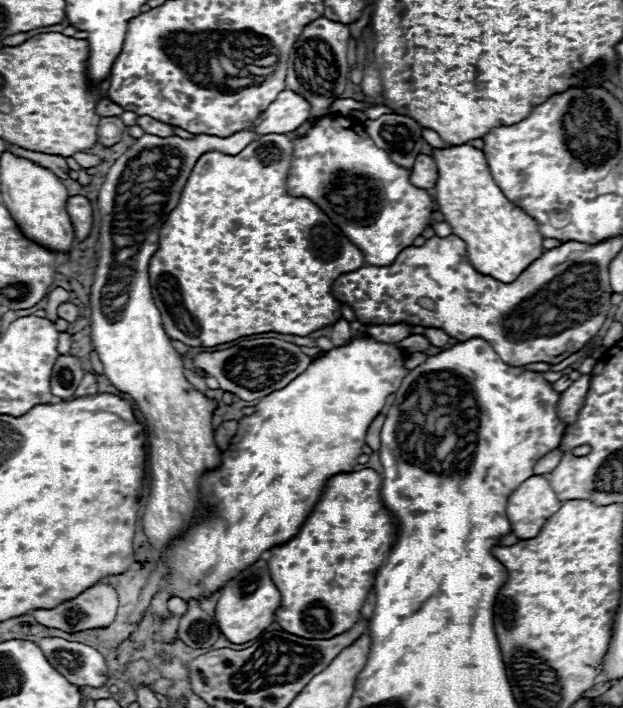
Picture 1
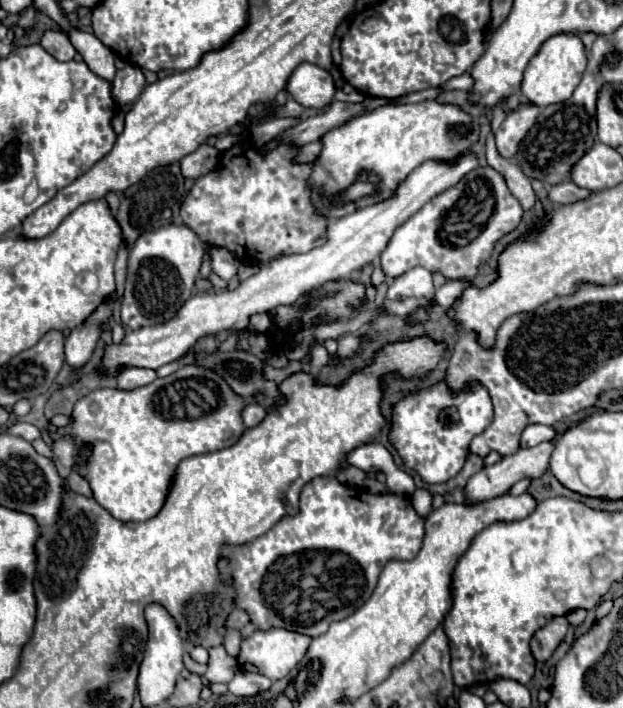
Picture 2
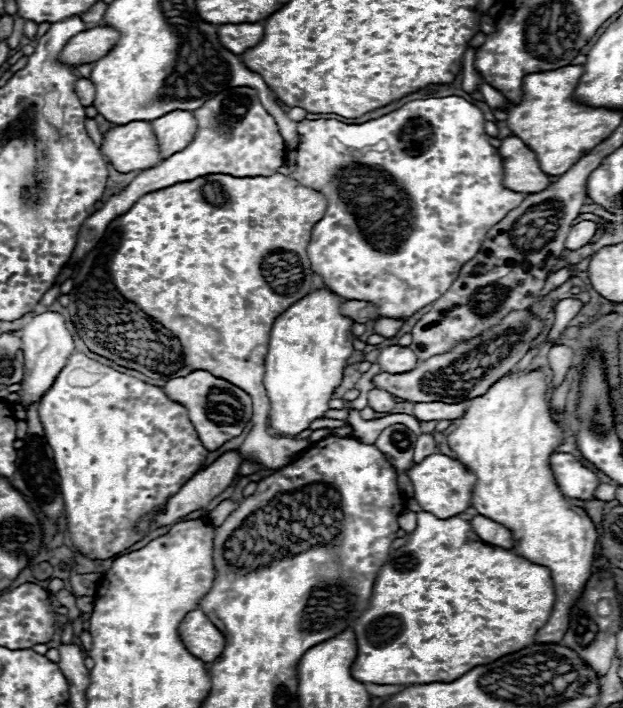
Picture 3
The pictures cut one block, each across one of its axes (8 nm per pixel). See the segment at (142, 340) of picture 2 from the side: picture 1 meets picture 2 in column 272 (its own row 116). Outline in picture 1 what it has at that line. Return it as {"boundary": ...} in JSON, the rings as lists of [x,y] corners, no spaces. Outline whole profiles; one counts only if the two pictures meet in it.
{"boundary":[[[284,90],[252,124],[252,132],[264,134],[290,134],[310,118],[310,104],[296,92]]]}

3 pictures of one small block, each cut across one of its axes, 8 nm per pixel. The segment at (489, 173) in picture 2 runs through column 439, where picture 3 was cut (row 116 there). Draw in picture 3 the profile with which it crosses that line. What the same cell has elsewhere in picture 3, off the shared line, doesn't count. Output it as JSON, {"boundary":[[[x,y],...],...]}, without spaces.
{"boundary":[[[248,86],[228,88],[220,92],[216,98],[208,100],[202,108],[196,108],[194,116],[198,120],[198,130],[196,130],[194,140],[182,152],[176,152],[174,156],[166,158],[160,166],[140,172],[124,192],[112,196],[98,212],[94,212],[82,224],[82,230],[78,234],[78,244],[76,244],[76,250],[70,262],[76,262],[84,254],[88,254],[96,246],[94,240],[102,238],[108,224],[116,216],[124,214],[140,196],[148,192],[156,192],[172,184],[188,182],[188,180],[194,180],[198,176],[208,176],[208,174],[230,174],[236,178],[272,176],[284,164],[284,158],[286,158],[284,140],[278,132],[274,118],[260,104],[254,88],[248,88]]]}

